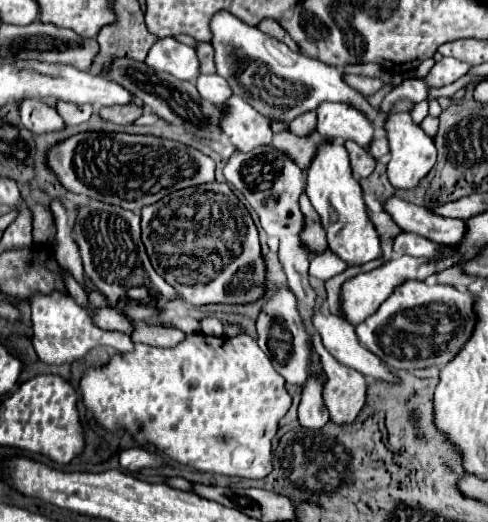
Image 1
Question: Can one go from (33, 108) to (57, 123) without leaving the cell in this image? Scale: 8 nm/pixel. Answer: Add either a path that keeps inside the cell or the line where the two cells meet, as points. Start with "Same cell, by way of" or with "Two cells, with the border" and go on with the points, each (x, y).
Same cell, by way of (45, 115)

